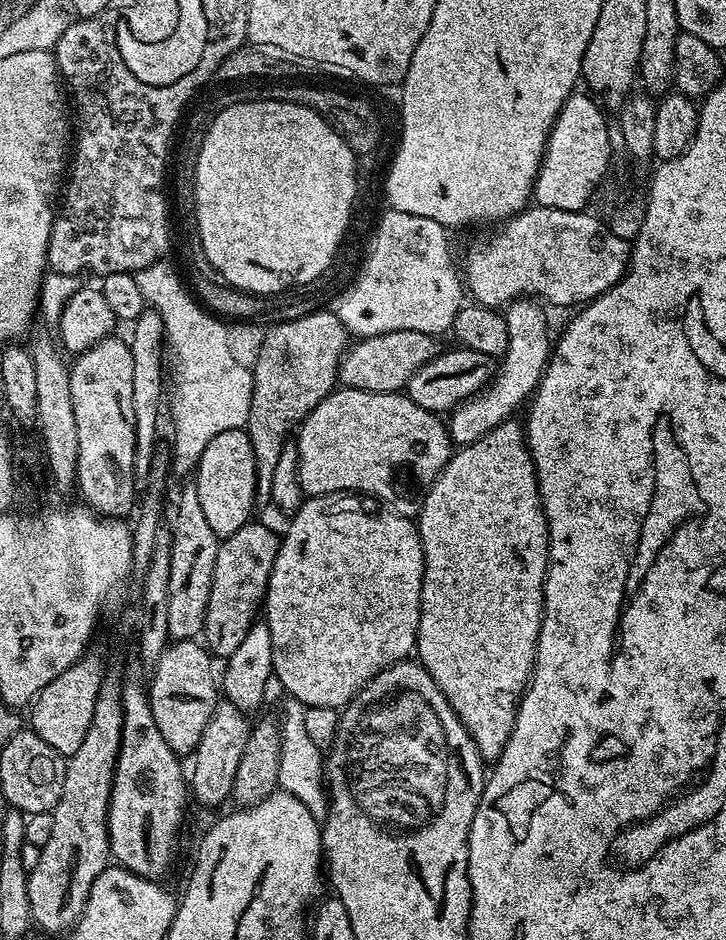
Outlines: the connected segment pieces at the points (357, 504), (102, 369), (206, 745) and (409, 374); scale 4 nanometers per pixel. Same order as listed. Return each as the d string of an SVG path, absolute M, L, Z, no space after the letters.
M333 494L331 496L310 496L296 509L288 529L282 532L280 549L270 574L268 595L262 605L273 643L273 670L275 679L280 679L282 687L293 700L300 700L309 708L326 706L337 710L351 702L362 689L382 670L394 666L400 660L407 660L413 655L420 621L420 595L424 577L424 555L420 541L420 529L407 516L398 516L391 510L380 510L375 516L364 509L365 501L356 494Z
M113 334L90 346L71 361L70 398L74 398L74 422L78 426L78 466L75 487L80 488L80 496L93 512L113 518L127 517L138 498L138 477L134 466L134 358L127 339L119 340Z
M227 702L217 703L216 710L194 753L192 768L190 764L190 796L193 801L216 808L229 803L234 786L234 776L238 774L238 762L242 750L246 750L246 738L250 727L249 717L238 707Z
M394 330L381 336L365 335L357 339L340 359L339 383L346 388L371 392L398 392L407 389L416 371L438 355L436 340L433 333L418 330Z

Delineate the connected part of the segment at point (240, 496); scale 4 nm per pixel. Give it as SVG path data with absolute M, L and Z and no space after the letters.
M240 428L218 434L206 446L206 450L202 451L200 462L194 471L194 479L203 513L206 514L214 534L223 538L249 523L251 516L248 515L256 504L256 463L247 431Z

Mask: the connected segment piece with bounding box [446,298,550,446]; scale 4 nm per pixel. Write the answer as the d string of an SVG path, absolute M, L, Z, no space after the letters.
M517 298L507 305L503 317L508 324L508 351L499 361L498 371L493 375L490 383L463 404L452 409L450 413L452 421L449 419L446 427L448 435L452 437L453 445L472 444L478 438L482 438L487 432L494 430L494 426L509 419L515 413L512 411L520 403L523 405L535 392L550 355L548 316L539 306L541 307L532 298Z

